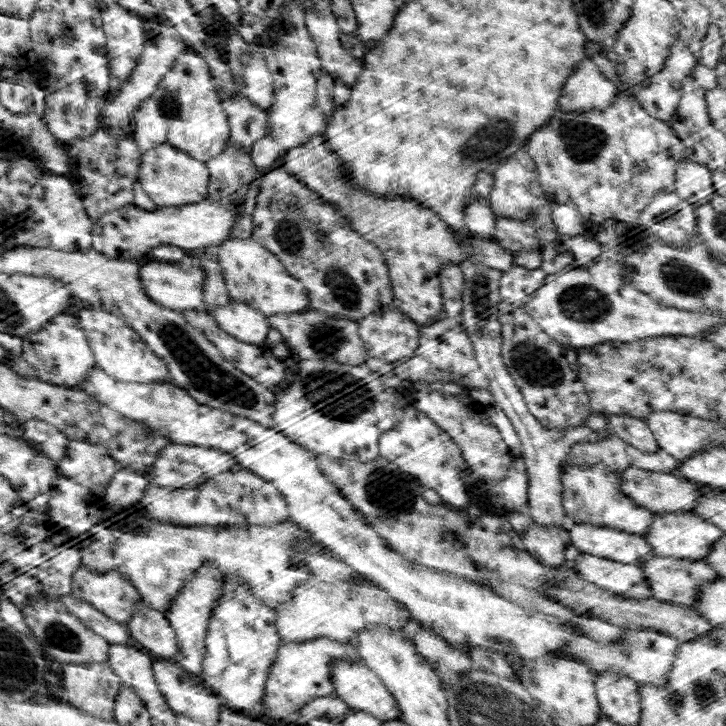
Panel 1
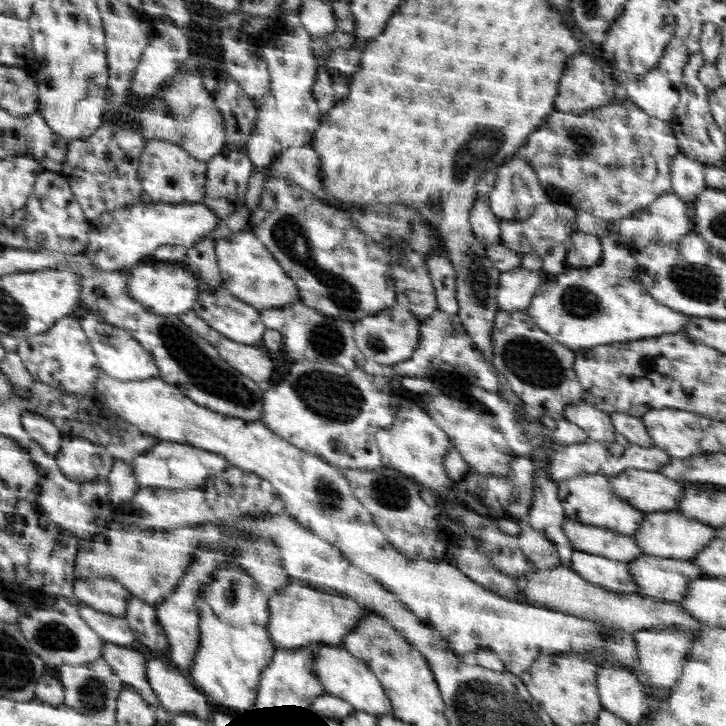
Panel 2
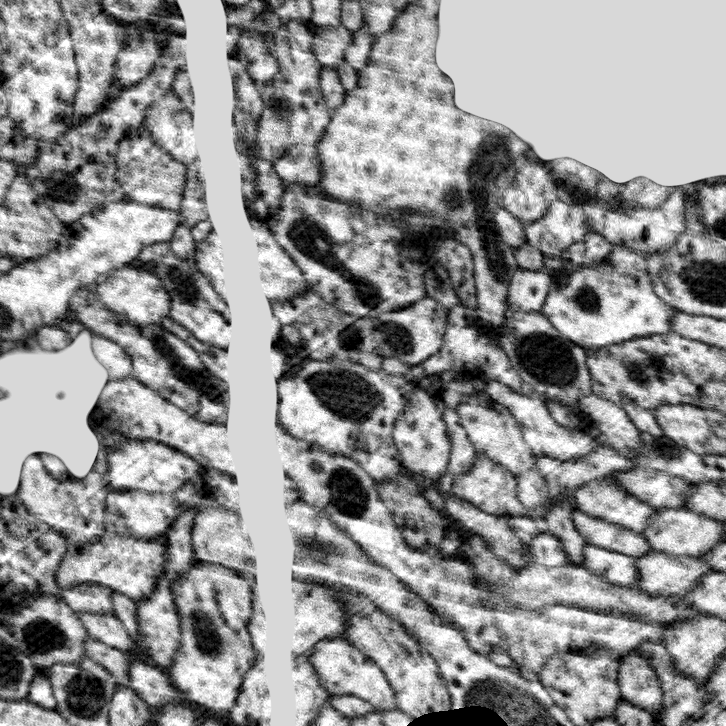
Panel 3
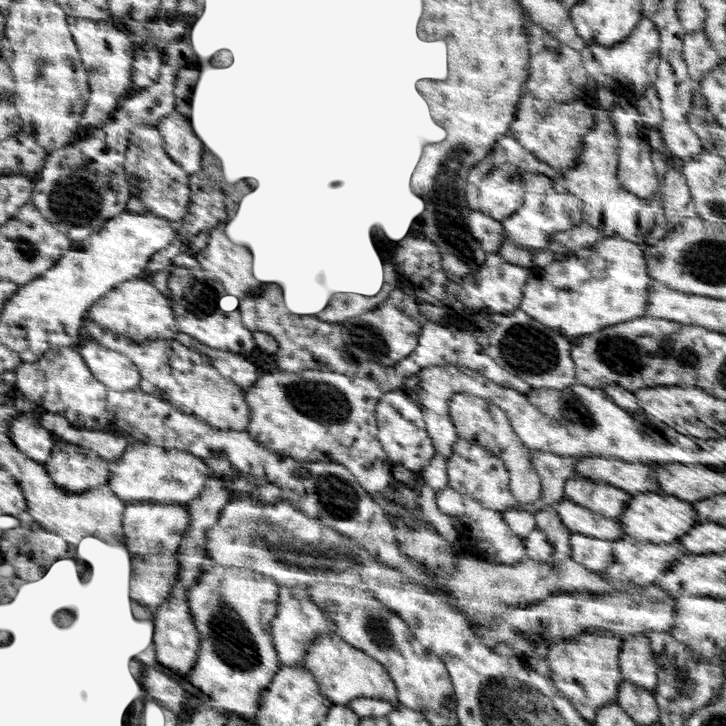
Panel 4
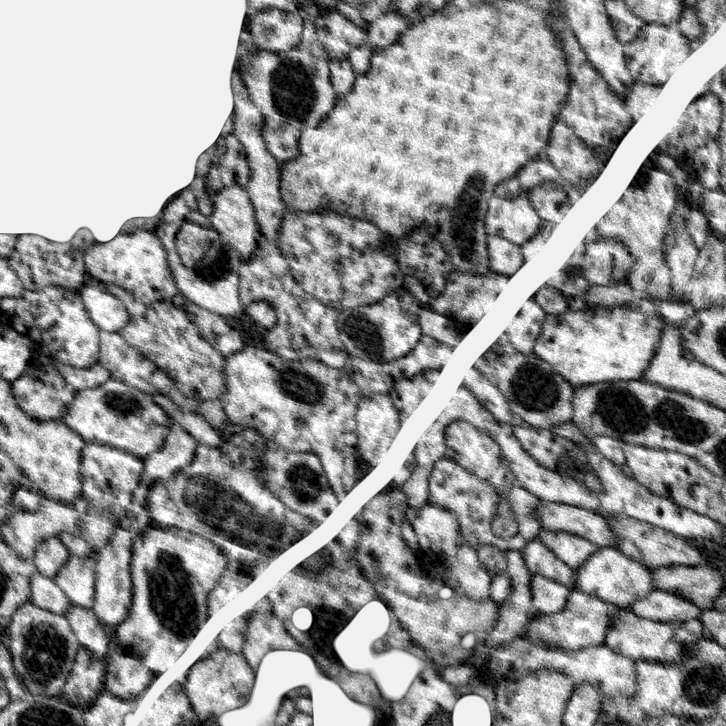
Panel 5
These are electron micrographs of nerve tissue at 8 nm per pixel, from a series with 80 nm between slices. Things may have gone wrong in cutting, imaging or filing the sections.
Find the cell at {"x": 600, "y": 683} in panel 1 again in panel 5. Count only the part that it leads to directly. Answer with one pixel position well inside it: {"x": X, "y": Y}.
{"x": 583, "y": 709}

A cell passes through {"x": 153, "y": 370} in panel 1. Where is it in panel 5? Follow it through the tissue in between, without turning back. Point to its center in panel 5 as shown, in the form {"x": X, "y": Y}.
{"x": 107, "y": 309}

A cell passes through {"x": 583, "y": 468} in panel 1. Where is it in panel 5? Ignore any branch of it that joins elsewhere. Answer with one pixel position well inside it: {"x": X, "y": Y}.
{"x": 574, "y": 551}

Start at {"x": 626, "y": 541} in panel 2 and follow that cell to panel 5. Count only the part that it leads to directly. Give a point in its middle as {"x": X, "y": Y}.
{"x": 541, "y": 561}

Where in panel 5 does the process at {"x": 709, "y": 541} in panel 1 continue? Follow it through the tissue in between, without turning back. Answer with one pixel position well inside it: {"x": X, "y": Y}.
{"x": 609, "y": 574}

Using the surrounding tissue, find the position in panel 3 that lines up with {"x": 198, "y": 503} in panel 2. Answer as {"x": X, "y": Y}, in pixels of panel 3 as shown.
{"x": 182, "y": 505}

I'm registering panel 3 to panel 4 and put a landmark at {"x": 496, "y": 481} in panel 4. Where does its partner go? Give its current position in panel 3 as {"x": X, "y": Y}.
{"x": 502, "y": 487}

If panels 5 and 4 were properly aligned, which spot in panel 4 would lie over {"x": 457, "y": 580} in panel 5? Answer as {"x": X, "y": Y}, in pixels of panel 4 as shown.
{"x": 489, "y": 552}

